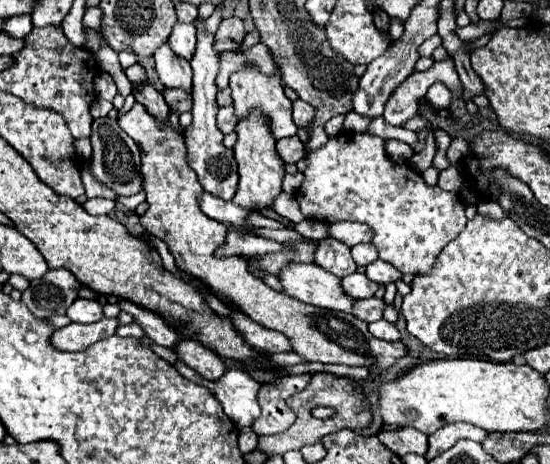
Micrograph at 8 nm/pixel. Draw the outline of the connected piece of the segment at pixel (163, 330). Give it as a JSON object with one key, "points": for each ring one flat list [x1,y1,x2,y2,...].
{"points":[[118,299,118,305,122,311,130,313,134,317,134,321,144,329,144,333,158,345,164,345,164,347,170,347,174,349,174,341,176,341,176,329,158,313,142,307,142,305,136,305,132,301,126,301,126,299]]}

